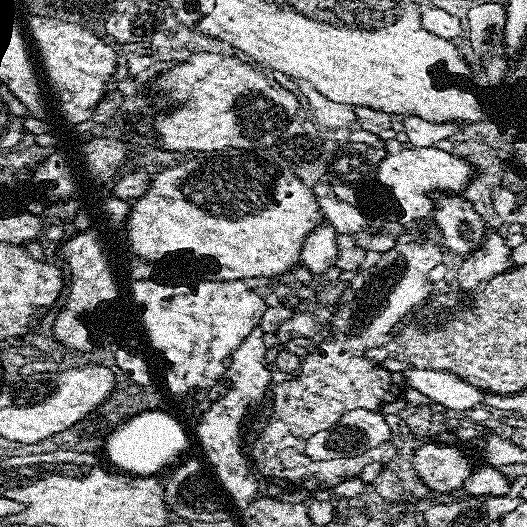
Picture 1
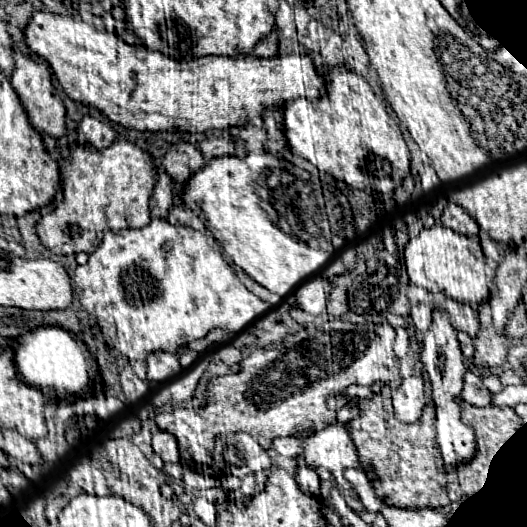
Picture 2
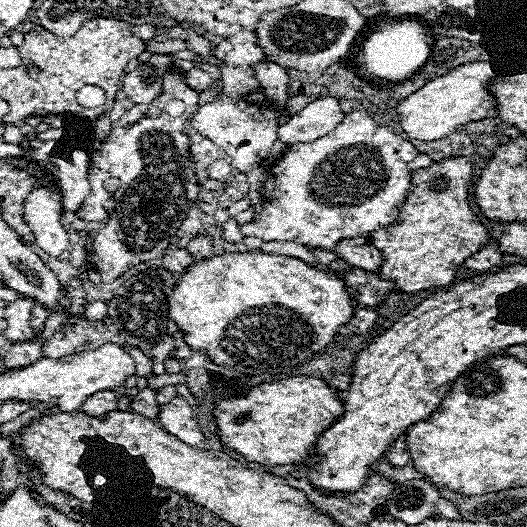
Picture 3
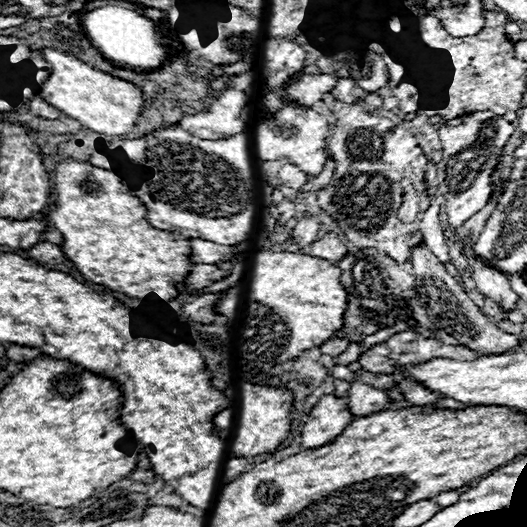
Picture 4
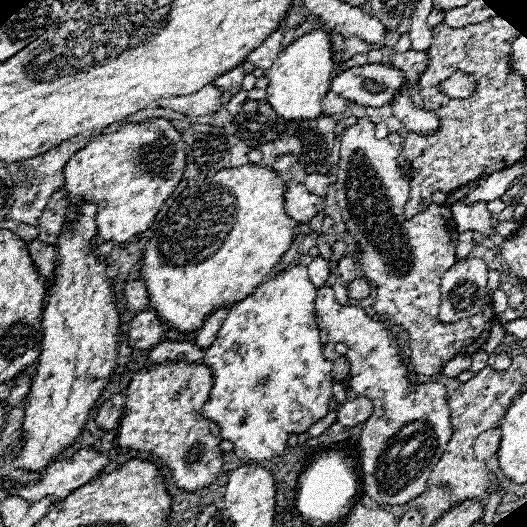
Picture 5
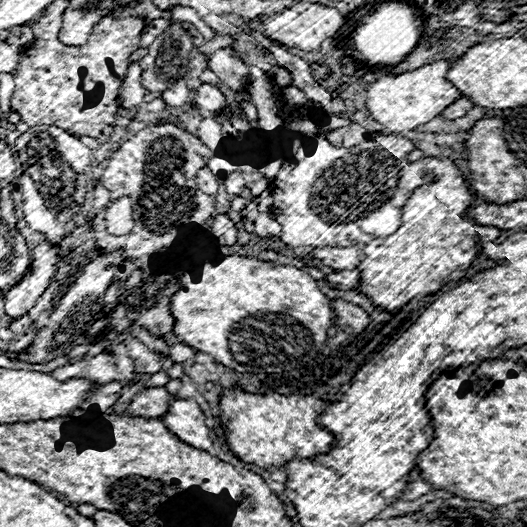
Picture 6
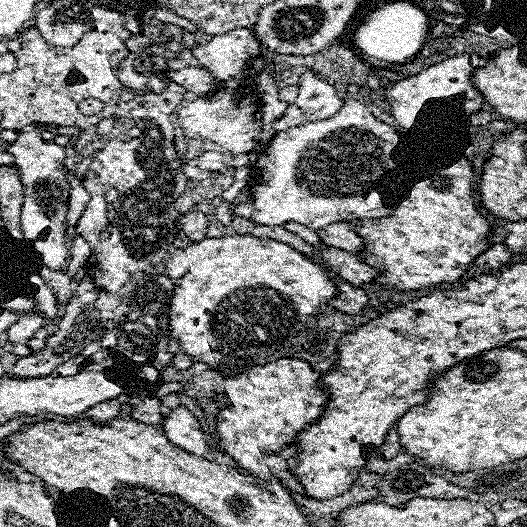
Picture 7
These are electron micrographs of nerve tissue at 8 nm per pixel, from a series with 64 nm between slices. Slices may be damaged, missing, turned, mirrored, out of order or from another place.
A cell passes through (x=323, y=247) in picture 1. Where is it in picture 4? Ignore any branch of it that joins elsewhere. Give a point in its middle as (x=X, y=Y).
(x=305, y=233)

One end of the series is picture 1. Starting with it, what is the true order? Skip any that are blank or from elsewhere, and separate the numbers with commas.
1, 5, 2, 3, 7, 4, 6

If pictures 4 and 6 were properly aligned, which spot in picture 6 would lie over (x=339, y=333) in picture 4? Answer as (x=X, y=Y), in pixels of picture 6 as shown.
(x=180, y=337)

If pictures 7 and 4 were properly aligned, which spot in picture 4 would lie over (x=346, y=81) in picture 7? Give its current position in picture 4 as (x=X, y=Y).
(x=184, y=96)

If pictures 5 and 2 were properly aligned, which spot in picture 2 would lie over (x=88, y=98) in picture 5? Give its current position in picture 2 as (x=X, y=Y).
(x=413, y=83)

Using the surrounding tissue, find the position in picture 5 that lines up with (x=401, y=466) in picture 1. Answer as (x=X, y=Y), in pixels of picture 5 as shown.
(x=513, y=275)

